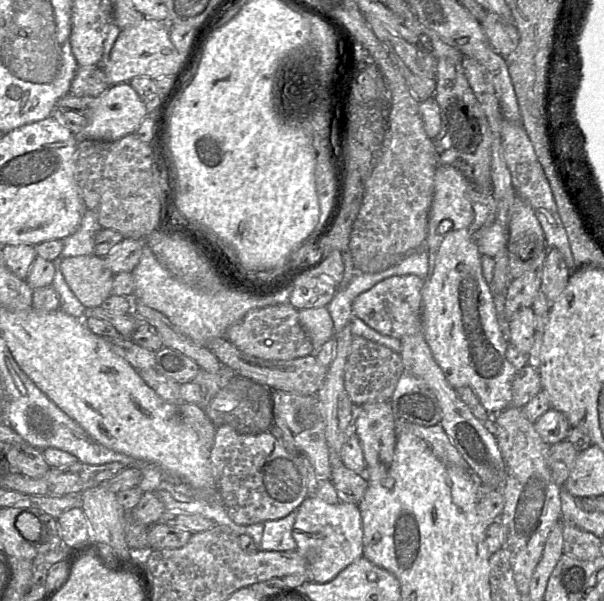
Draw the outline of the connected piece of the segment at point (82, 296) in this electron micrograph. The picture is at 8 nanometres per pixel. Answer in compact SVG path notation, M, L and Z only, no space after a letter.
M95 255L66 258L61 261L60 271L71 291L86 308L100 307L111 296L115 274L107 267L103 257Z

